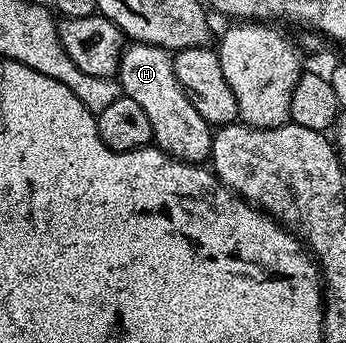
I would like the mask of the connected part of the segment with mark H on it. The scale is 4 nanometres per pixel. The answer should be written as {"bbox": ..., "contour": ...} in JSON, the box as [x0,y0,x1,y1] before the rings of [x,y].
{"bbox":[116,44,214,163],"contour":[[[127,44],[122,51],[116,80],[122,86],[123,94],[136,99],[136,103],[140,103],[141,109],[148,115],[148,123],[152,123],[153,144],[157,148],[163,149],[168,156],[174,157],[178,161],[202,163],[209,158],[214,129],[206,122],[204,115],[200,115],[200,111],[196,111],[196,107],[192,107],[192,99],[188,99],[184,87],[178,82],[171,50],[161,49],[155,45]]]}

